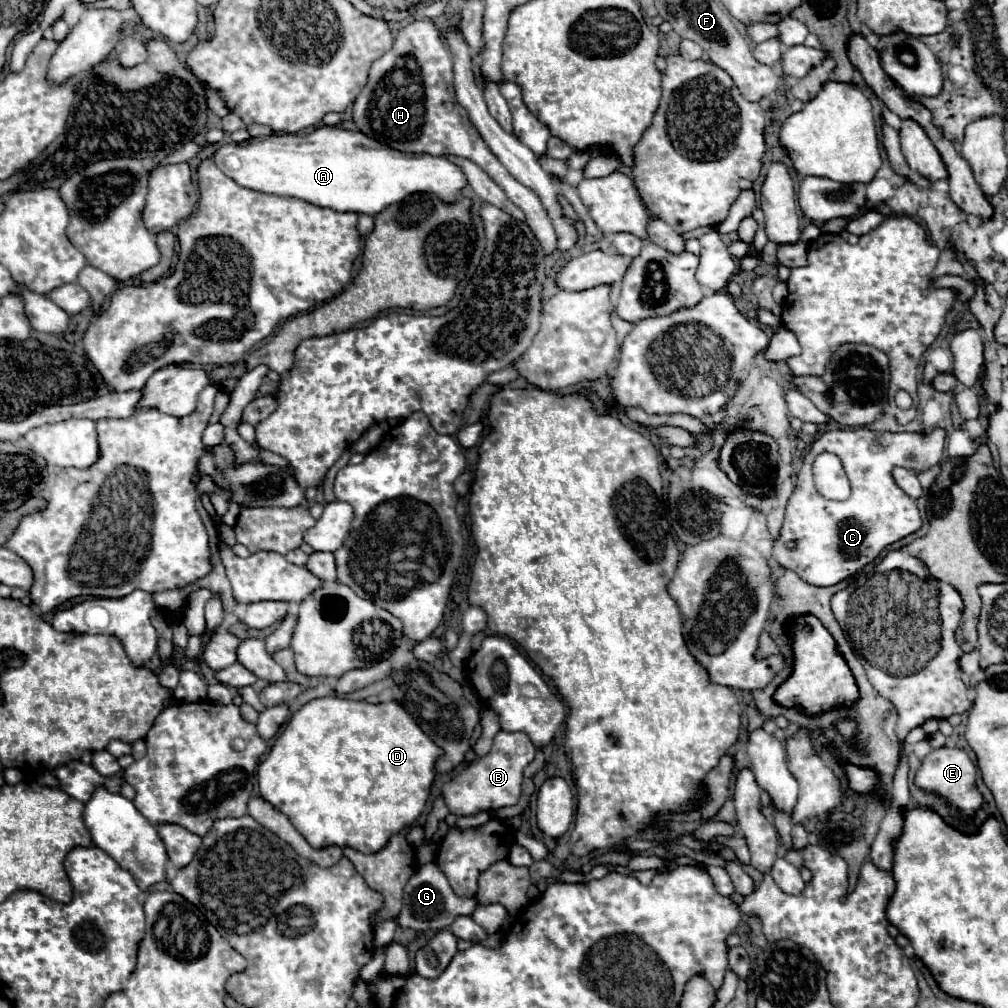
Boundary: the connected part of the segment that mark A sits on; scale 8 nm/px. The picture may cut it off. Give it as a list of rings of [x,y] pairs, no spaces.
[[[316,126],[310,134],[270,134],[248,138],[244,142],[230,142],[216,150],[214,162],[228,178],[244,188],[264,194],[300,198],[314,206],[330,208],[336,212],[362,212],[372,216],[386,206],[400,202],[412,192],[434,192],[444,202],[454,202],[466,184],[462,170],[442,156],[398,152],[390,146],[384,146],[382,142],[376,142],[374,138],[368,138],[360,130],[354,132],[338,126]]]

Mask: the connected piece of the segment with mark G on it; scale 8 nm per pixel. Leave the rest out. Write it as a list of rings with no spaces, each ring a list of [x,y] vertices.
[[[430,862],[430,864],[420,866],[412,874],[412,878],[408,880],[408,884],[404,888],[402,910],[400,910],[396,920],[400,926],[412,928],[416,932],[430,932],[430,930],[438,932],[438,930],[448,928],[454,922],[454,918],[464,916],[464,914],[470,916],[474,910],[476,910],[476,898],[466,898],[466,900],[458,898],[452,892],[452,888],[450,888],[446,876],[440,872],[440,868],[434,866],[434,862]]]

